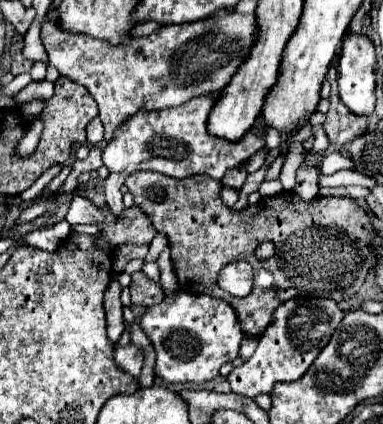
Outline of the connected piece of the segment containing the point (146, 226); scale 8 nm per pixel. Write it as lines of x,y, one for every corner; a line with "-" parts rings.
126,208
122,218
118,218
114,224
108,224
102,230
102,236
110,240
112,246
122,246
122,244
146,244
150,242
158,232
154,230
150,218
138,208

